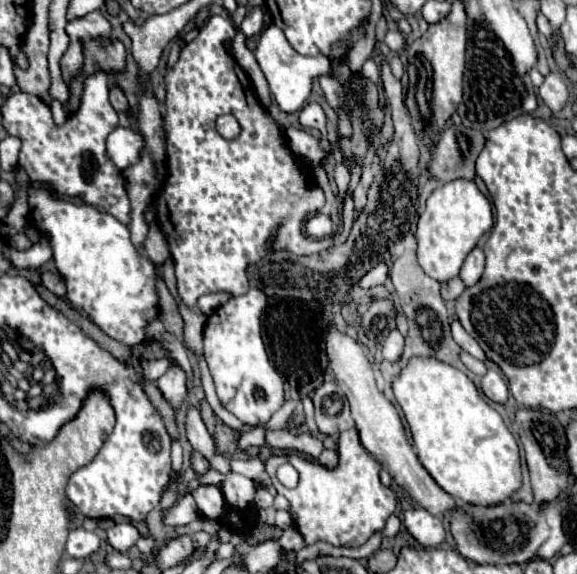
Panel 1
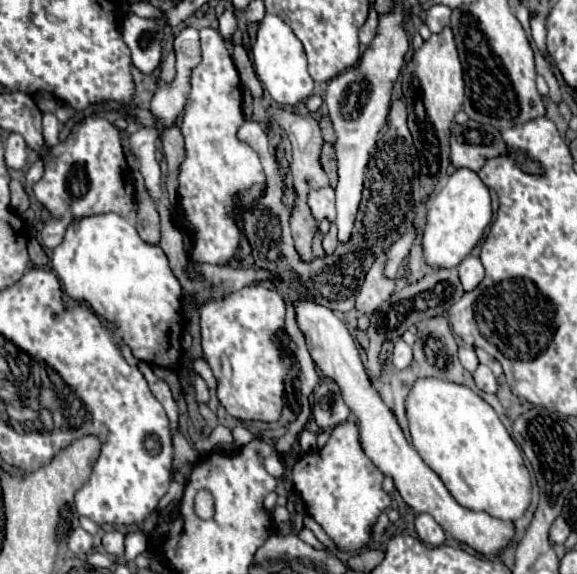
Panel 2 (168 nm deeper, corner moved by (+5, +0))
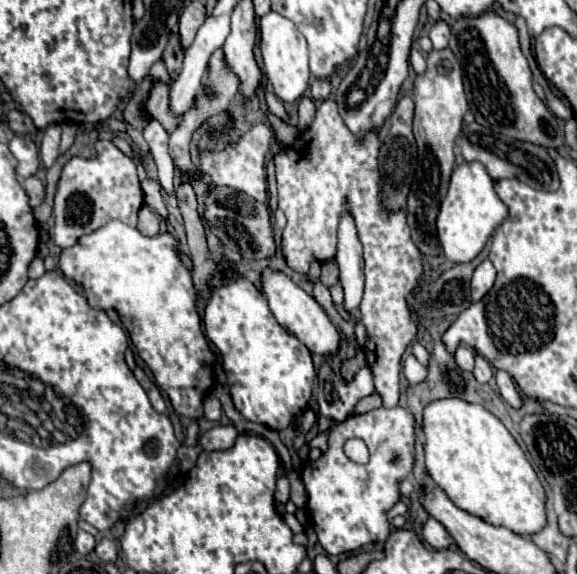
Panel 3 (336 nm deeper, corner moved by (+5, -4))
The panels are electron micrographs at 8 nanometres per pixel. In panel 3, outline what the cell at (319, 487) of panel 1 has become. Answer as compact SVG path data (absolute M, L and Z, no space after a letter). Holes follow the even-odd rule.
M378 407L364 415L350 415L348 421L342 421L336 425L336 429L330 433L330 449L318 459L304 467L302 481L306 485L308 493L308 513L314 523L314 531L318 535L320 545L330 555L348 553L354 549L360 549L370 543L384 543L390 535L390 523L388 523L388 511L396 501L400 501L400 483L412 473L414 469L414 415L404 407ZM358 437L366 443L370 451L370 461L366 465L358 465L350 461L342 445L346 439Z

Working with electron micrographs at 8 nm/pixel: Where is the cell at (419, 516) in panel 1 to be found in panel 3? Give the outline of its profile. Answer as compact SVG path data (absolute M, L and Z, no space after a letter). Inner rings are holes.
M430 517L426 523L424 523L424 531L422 531L422 537L426 543L430 543L434 549L448 549L454 539L452 535L446 531L446 527L442 523L438 523L434 517Z

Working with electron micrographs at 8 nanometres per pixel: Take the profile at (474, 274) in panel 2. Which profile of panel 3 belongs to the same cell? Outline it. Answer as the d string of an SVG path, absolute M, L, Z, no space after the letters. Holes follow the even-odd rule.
M486 259L474 271L474 277L472 277L472 283L470 283L470 287L472 287L472 301L480 301L492 289L494 281L496 281L496 269Z

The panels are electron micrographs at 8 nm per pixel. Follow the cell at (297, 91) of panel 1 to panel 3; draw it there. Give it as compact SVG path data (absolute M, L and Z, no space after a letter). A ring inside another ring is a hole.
M276 11L266 13L264 17L260 17L260 51L264 57L264 75L274 85L274 93L284 103L300 99L308 87L310 69L308 69L308 45L298 27Z

